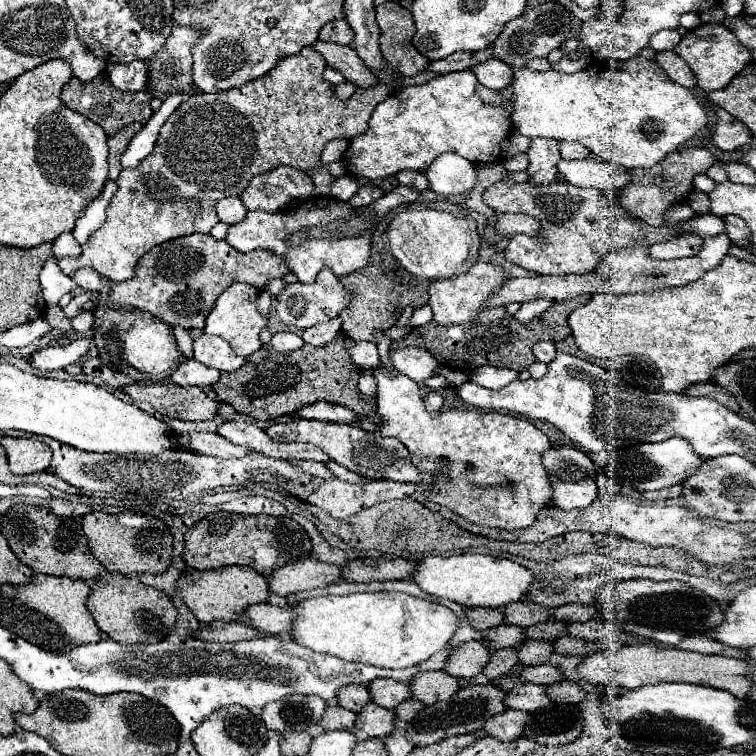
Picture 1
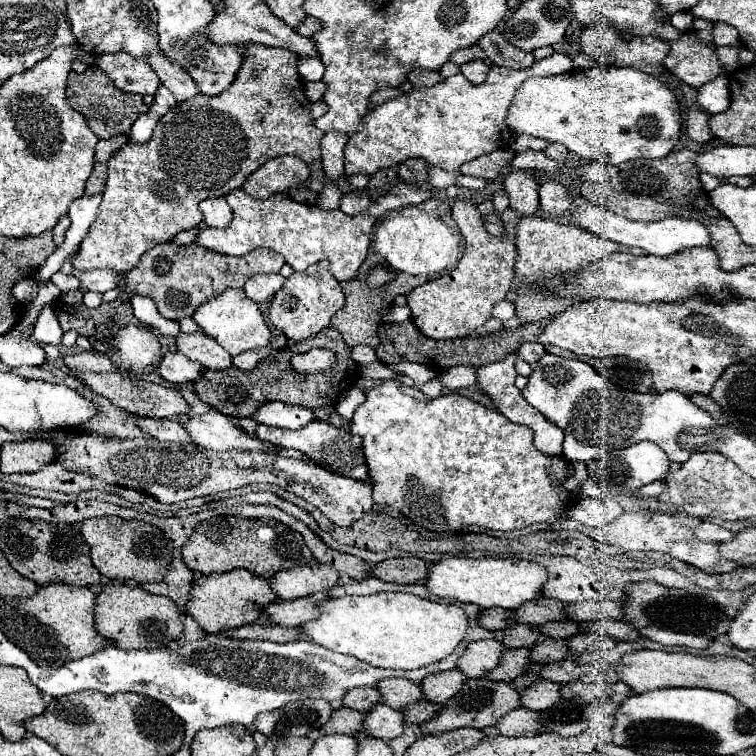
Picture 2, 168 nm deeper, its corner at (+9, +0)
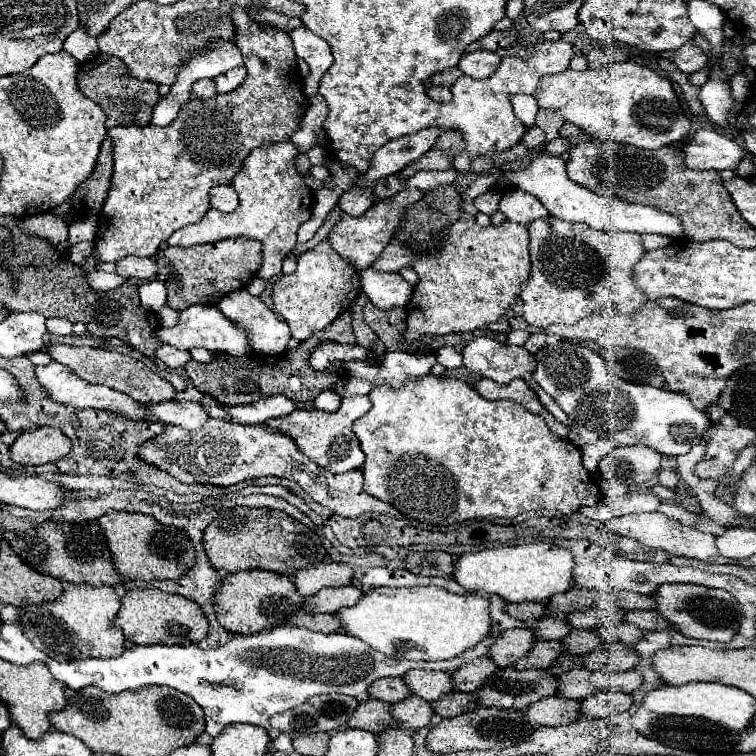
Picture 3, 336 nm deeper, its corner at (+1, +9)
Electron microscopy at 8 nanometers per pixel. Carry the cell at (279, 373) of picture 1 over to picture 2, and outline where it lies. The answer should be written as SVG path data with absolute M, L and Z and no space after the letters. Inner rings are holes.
M326 327L318 335L306 339L302 343L294 343L294 347L280 349L278 357L262 359L252 371L240 371L234 365L230 365L228 369L222 369L222 371L208 369L192 385L194 385L194 391L198 393L198 397L204 403L208 403L210 407L218 409L220 413L224 413L228 417L252 417L256 413L258 405L268 403L268 401L292 403L292 405L300 405L300 407L306 407L306 409L330 407L330 405L336 403L336 399L342 391L356 385L358 377L360 377L360 371L358 371L358 365L350 357L350 347L344 343L342 335L336 329ZM314 347L324 347L324 349L334 351L336 357L338 357L336 365L318 373L318 375L296 373L290 365L290 357L296 355L296 353L306 353Z

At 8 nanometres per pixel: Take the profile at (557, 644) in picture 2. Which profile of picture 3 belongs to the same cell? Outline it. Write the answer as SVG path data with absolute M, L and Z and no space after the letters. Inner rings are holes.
M570 630L570 634L560 642L570 654L588 654L600 646L600 638L594 630Z

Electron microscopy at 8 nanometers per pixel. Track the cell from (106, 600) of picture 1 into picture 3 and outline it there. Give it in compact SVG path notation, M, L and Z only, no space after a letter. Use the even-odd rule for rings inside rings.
M156 588L128 590L120 598L120 612L114 618L114 624L122 628L124 636L140 646L148 644L190 644L200 642L208 634L208 620L202 614L200 606L194 600L188 600L180 594L168 594Z

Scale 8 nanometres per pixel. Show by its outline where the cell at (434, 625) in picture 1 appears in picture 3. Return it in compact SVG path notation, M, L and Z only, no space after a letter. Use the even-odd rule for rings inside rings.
M436 586L374 588L358 604L334 614L348 636L360 638L374 650L404 660L448 660L478 644L490 632L488 598L478 594L452 594Z

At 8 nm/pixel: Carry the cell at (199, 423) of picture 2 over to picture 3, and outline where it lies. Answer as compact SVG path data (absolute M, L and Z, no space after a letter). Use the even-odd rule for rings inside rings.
M160 402L160 404L148 404L148 420L152 422L164 422L164 424L176 424L184 430L200 430L208 420L208 412L202 408L200 402Z

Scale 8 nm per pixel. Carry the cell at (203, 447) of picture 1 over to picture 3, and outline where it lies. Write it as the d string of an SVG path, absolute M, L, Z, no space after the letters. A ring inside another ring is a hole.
M50 362L46 366L36 366L36 376L38 376L38 382L50 392L52 400L56 400L56 402L70 404L74 408L102 408L102 410L114 408L114 412L126 412L126 418L130 418L130 420L142 420L142 408L144 408L144 404L136 402L134 398L130 398L126 394L110 390L108 386L88 384L80 376L74 376L74 372L70 372L64 364Z

